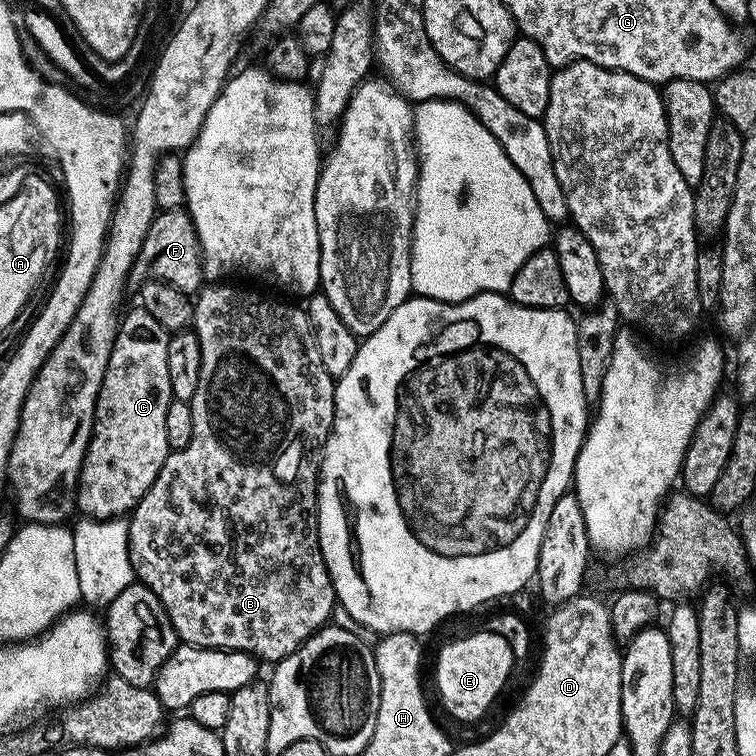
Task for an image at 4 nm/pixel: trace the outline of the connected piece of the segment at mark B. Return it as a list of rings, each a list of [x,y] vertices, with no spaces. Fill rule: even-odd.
[[[216,282],[211,286],[201,287],[195,297],[192,324],[202,350],[202,374],[198,378],[198,390],[194,390],[194,398],[190,402],[194,414],[194,438],[190,438],[190,446],[169,451],[158,478],[154,478],[154,486],[150,486],[150,490],[146,490],[144,497],[132,509],[128,520],[128,553],[130,554],[135,579],[139,583],[145,584],[150,590],[154,590],[158,602],[162,602],[162,606],[174,626],[177,637],[183,643],[193,644],[195,648],[226,648],[229,652],[249,652],[251,656],[256,657],[257,661],[272,660],[271,662],[279,662],[285,660],[290,654],[297,652],[318,629],[325,627],[332,619],[332,609],[338,604],[332,579],[326,570],[326,562],[322,558],[320,539],[318,538],[318,522],[316,521],[316,486],[320,483],[320,458],[324,451],[324,443],[327,442],[328,435],[332,432],[332,423],[334,422],[336,380],[330,374],[326,374],[326,366],[322,366],[322,358],[318,358],[316,339],[312,337],[312,327],[308,321],[308,313],[303,307],[295,308],[294,305],[287,304],[284,300],[271,300],[270,297],[263,296],[260,292],[251,292],[248,288],[235,288],[232,284],[235,283]]]

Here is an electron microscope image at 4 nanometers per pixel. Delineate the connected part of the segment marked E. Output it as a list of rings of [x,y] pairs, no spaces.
[[[483,630],[452,640],[436,656],[436,688],[444,708],[456,720],[480,720],[500,696],[514,657],[506,638]]]

